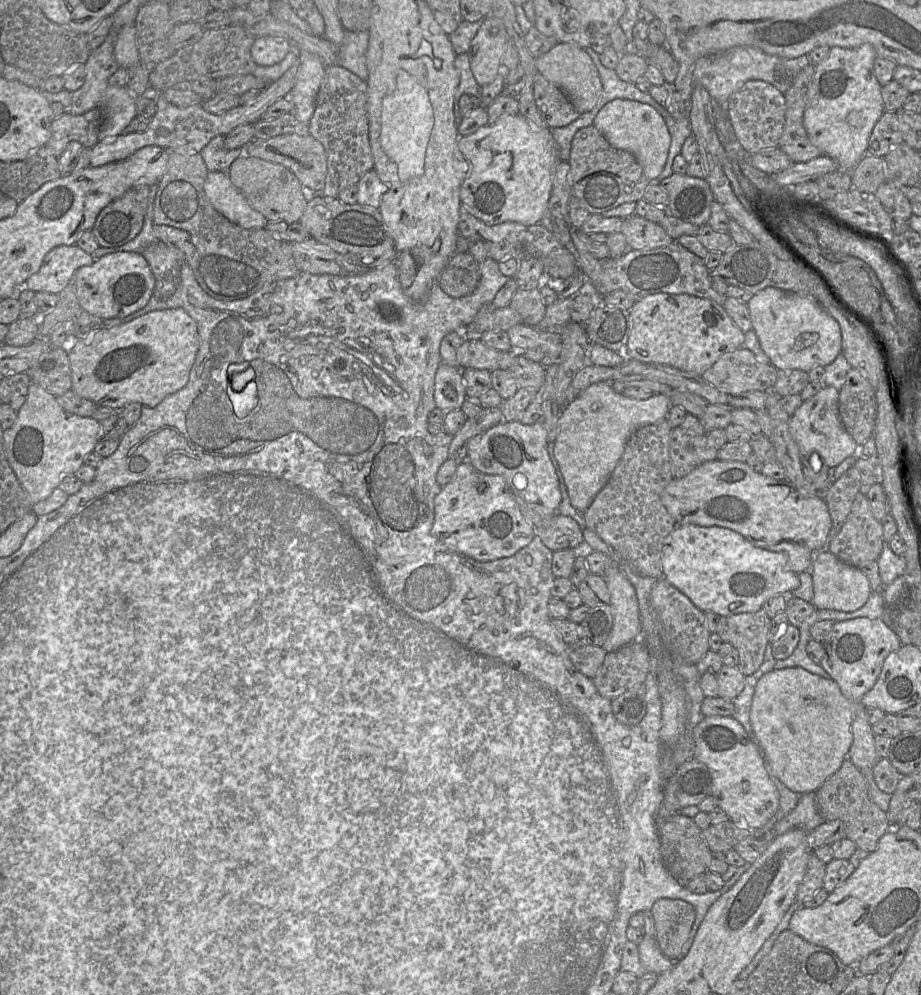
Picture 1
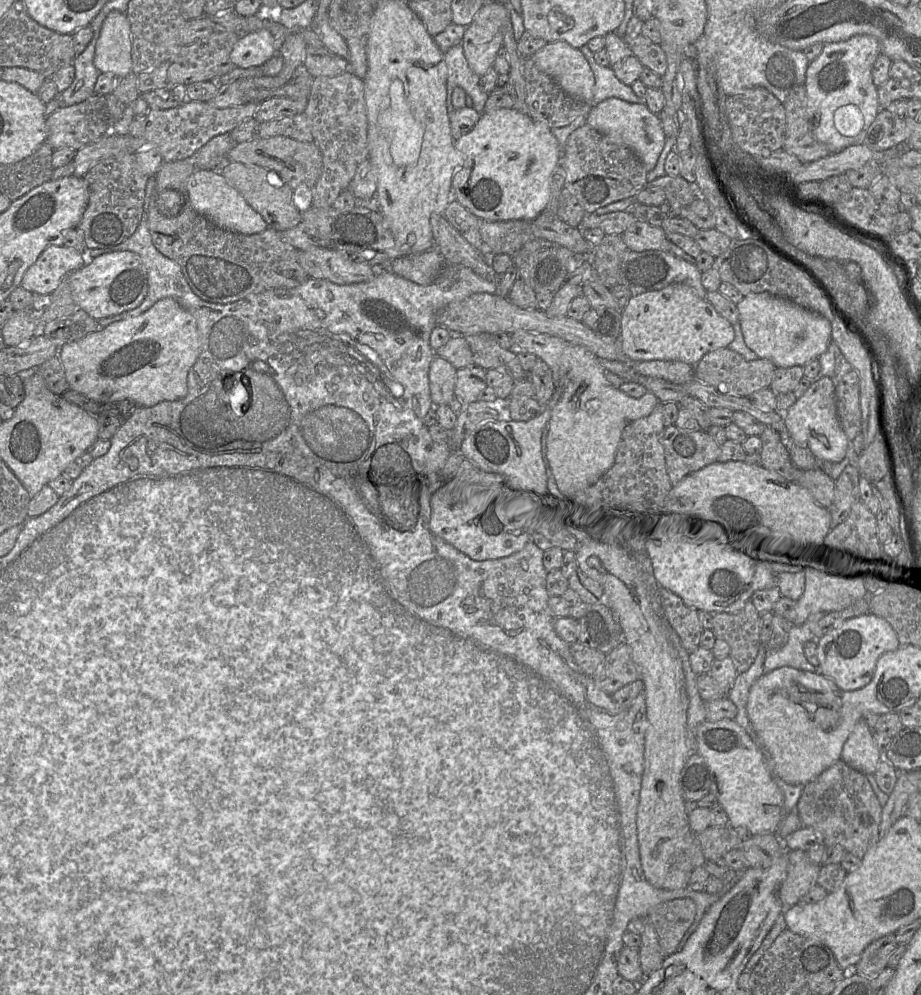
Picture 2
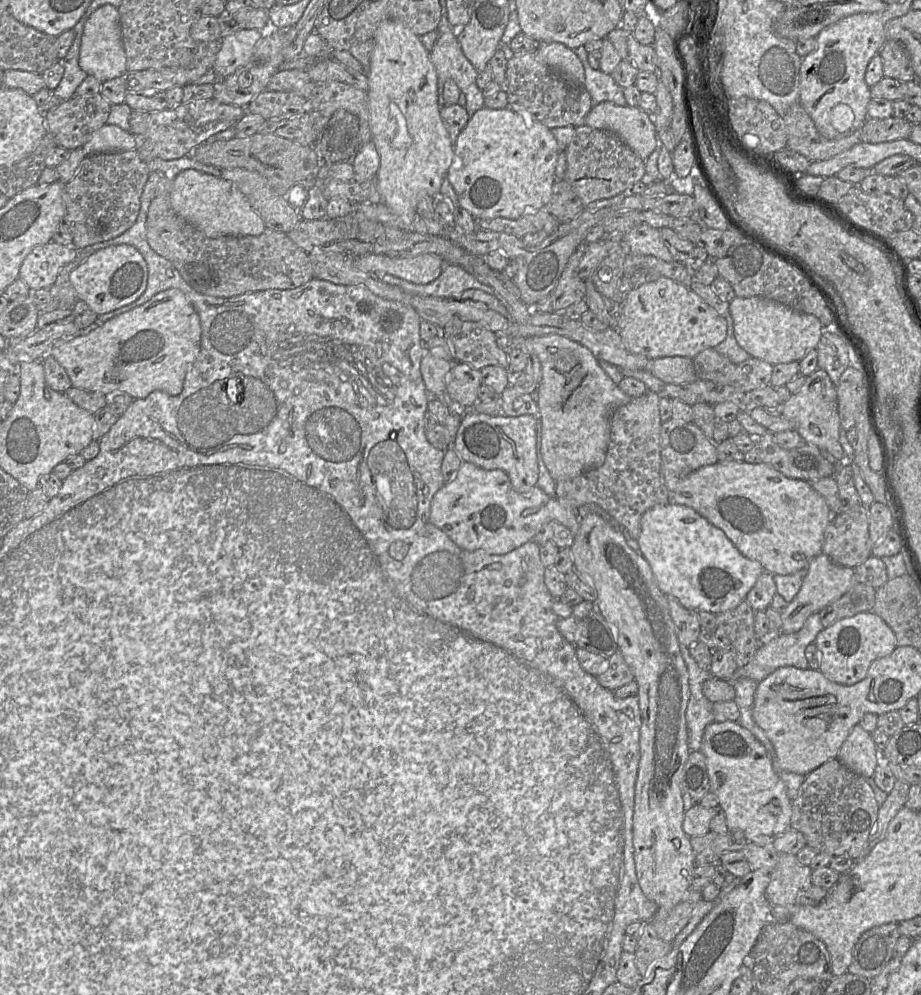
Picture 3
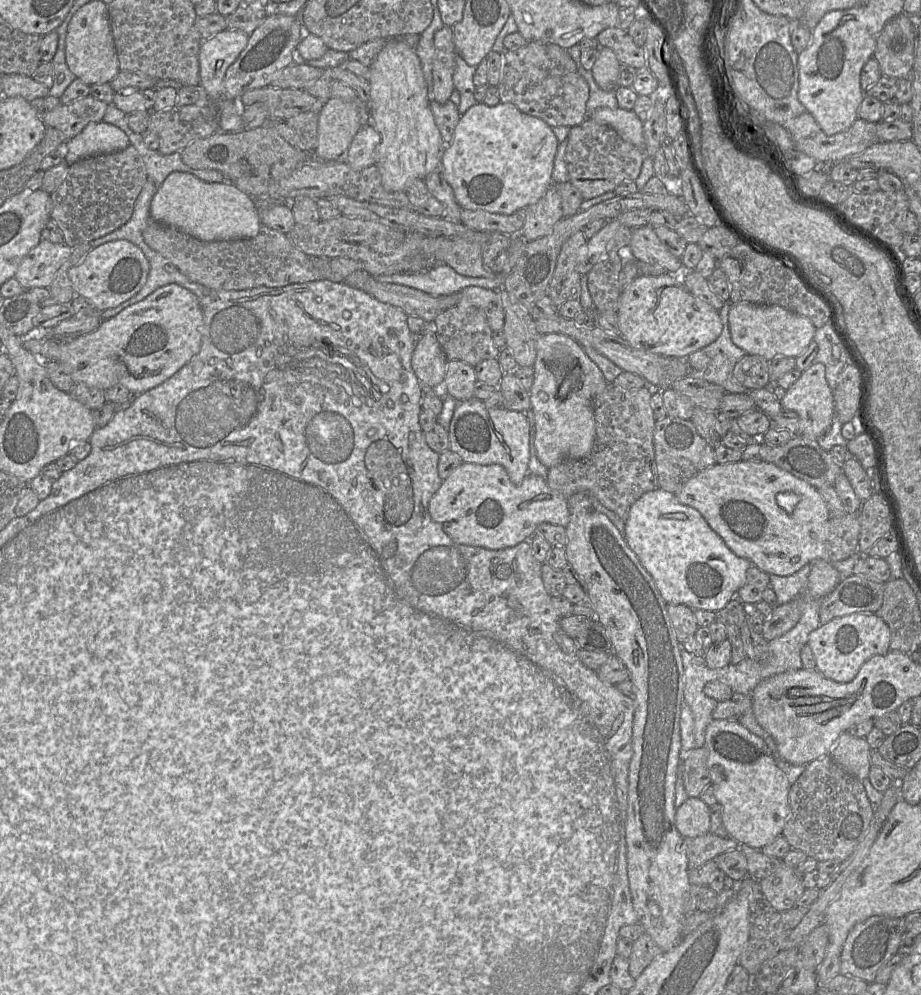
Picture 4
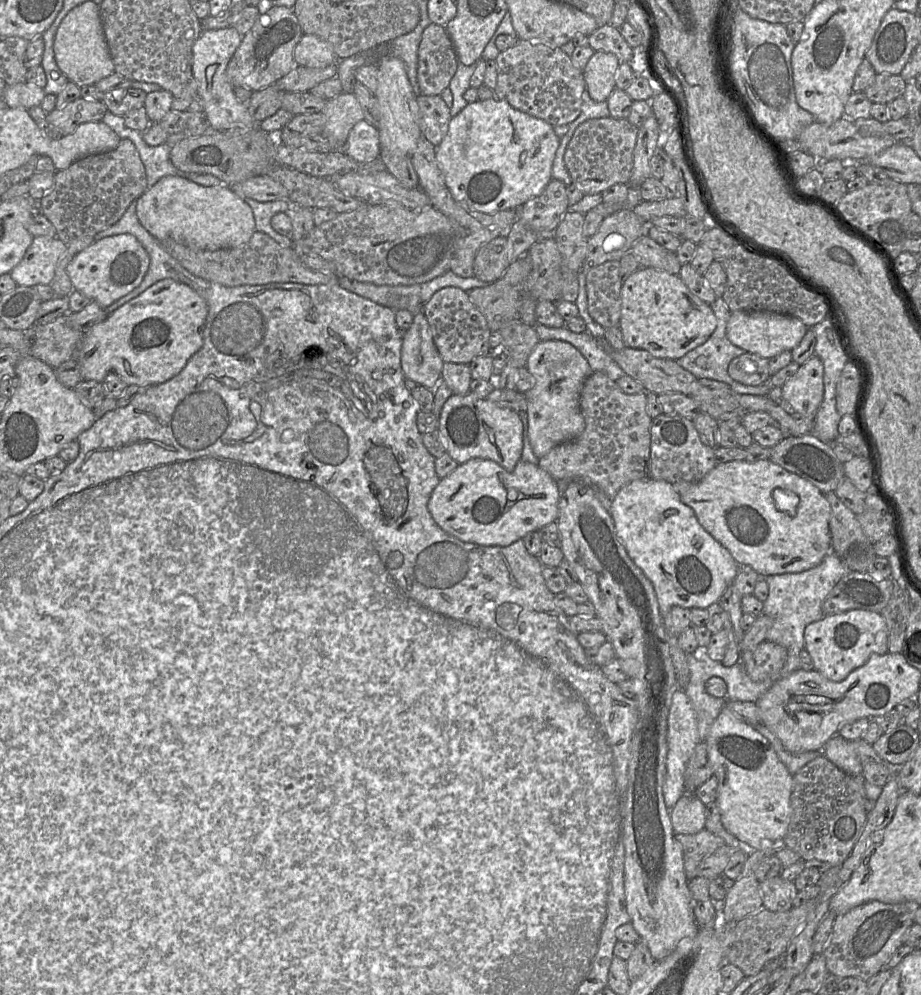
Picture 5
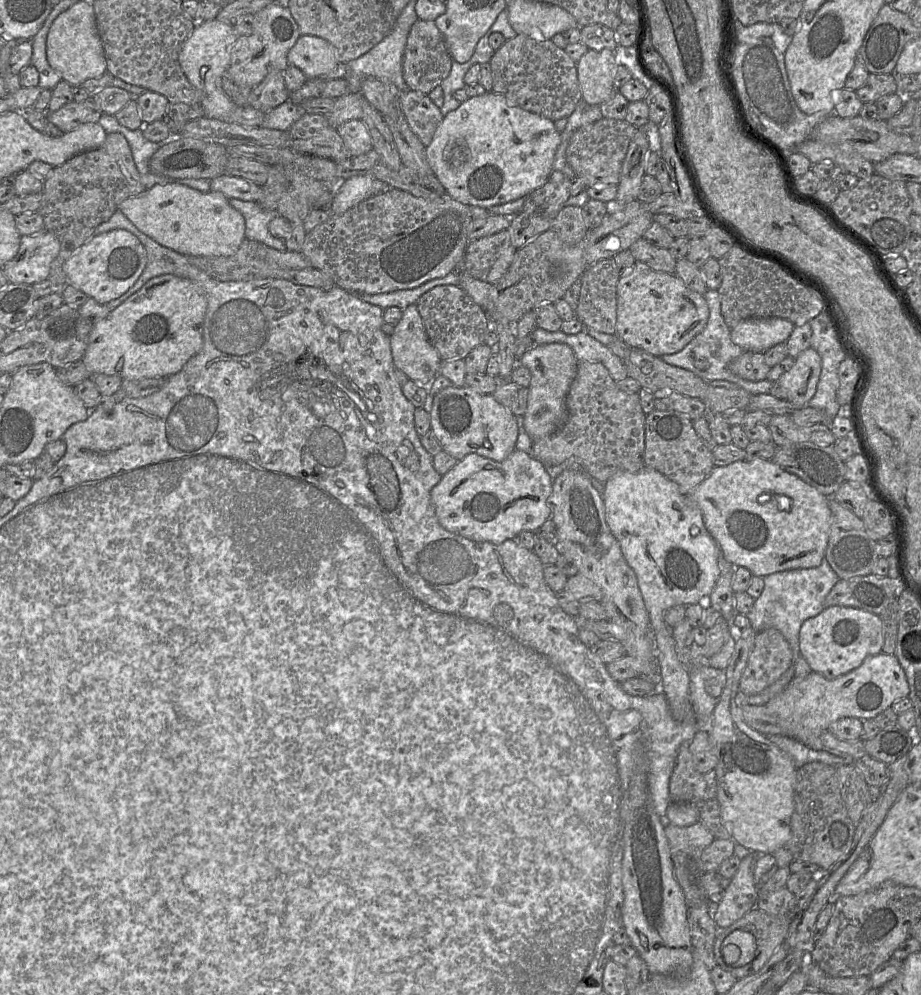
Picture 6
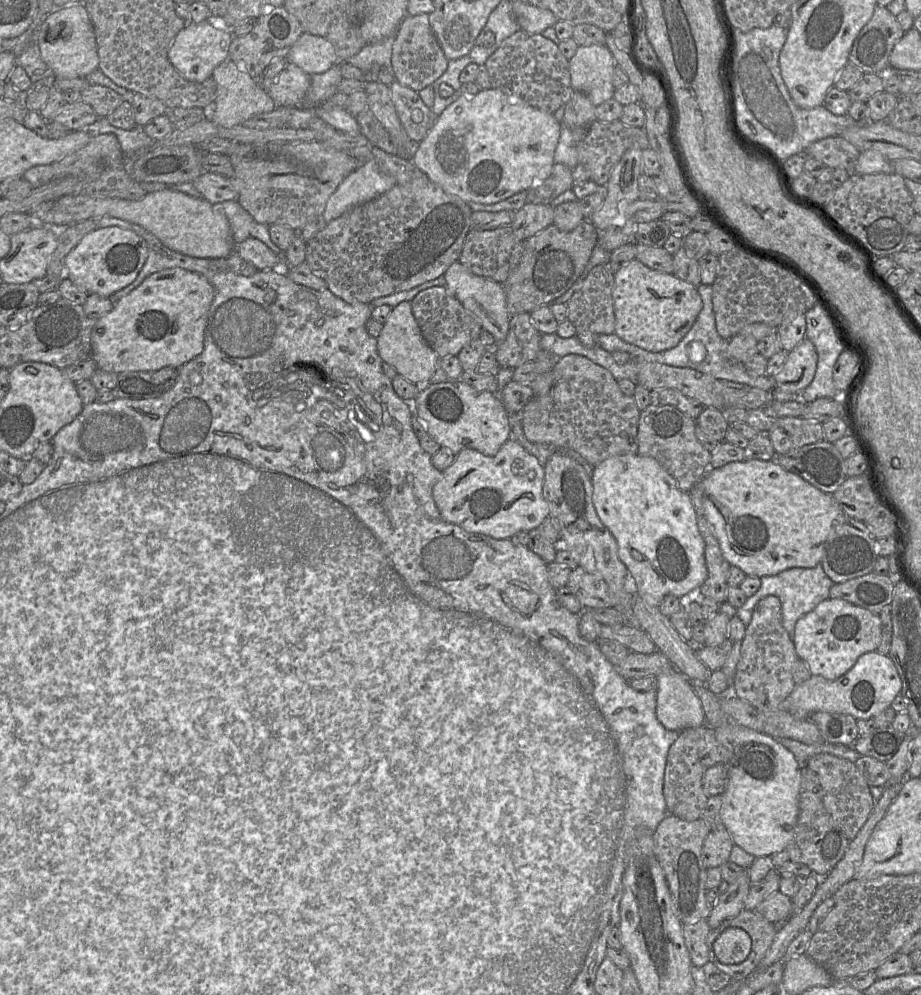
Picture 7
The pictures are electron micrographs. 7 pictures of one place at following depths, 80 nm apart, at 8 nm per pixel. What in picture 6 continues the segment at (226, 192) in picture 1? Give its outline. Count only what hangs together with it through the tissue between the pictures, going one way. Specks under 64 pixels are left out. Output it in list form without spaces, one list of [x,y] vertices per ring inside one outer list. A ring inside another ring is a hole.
[[[181,184],[155,185],[142,194],[121,202],[118,211],[160,245],[184,256],[231,256],[245,240],[245,219],[230,205],[229,199],[221,192],[203,193]]]

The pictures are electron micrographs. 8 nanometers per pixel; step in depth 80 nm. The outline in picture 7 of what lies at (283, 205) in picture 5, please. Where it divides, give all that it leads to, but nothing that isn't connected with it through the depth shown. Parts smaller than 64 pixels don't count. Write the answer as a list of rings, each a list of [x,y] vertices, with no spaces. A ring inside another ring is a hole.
[[[236,199],[226,200],[214,206],[217,206],[228,218],[235,244],[247,238],[256,238],[265,243],[274,253],[281,253],[281,249],[271,241],[269,226],[256,222]]]

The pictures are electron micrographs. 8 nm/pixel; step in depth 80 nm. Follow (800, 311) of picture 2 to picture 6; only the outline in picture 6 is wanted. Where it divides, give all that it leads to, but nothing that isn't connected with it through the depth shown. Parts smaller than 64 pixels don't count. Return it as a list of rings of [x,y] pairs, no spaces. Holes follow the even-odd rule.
[[[750,318],[730,330],[730,339],[744,351],[763,353],[779,343],[785,343],[794,328],[792,322],[783,318]]]

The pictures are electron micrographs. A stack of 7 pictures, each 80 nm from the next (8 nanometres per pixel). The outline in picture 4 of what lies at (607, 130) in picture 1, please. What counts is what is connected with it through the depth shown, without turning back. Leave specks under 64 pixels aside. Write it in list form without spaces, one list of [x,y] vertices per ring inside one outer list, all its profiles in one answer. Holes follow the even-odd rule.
[[[597,108],[589,117],[599,124],[614,129],[623,140],[639,149],[644,149],[643,122],[633,110]]]

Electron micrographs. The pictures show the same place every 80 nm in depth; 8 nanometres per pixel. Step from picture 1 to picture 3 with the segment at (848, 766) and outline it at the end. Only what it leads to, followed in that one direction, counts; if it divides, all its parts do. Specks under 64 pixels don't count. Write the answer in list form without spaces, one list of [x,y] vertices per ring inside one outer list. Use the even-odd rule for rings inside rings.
[[[831,759],[810,772],[792,800],[790,829],[804,835],[806,845],[833,857],[859,860],[871,849],[868,837],[875,825],[879,805],[865,778]]]

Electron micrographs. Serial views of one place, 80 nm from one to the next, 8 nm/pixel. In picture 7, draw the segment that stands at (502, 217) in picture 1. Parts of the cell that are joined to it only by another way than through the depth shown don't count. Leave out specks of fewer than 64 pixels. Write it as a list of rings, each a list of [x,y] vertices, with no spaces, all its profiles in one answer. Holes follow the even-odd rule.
[[[484,89],[476,95],[459,96],[437,116],[426,137],[416,144],[411,161],[447,194],[465,202],[494,204],[528,191],[549,177],[555,164],[554,153],[560,131],[561,123],[553,114],[534,108],[521,99],[511,99],[501,90]]]

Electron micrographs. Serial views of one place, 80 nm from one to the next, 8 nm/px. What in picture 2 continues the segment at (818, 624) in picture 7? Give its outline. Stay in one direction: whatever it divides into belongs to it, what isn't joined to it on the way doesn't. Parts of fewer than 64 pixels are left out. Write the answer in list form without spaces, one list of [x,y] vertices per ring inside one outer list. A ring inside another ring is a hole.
[[[872,613],[850,618],[816,641],[819,673],[843,691],[854,691],[866,686],[873,677],[879,657],[900,647],[891,625]]]

